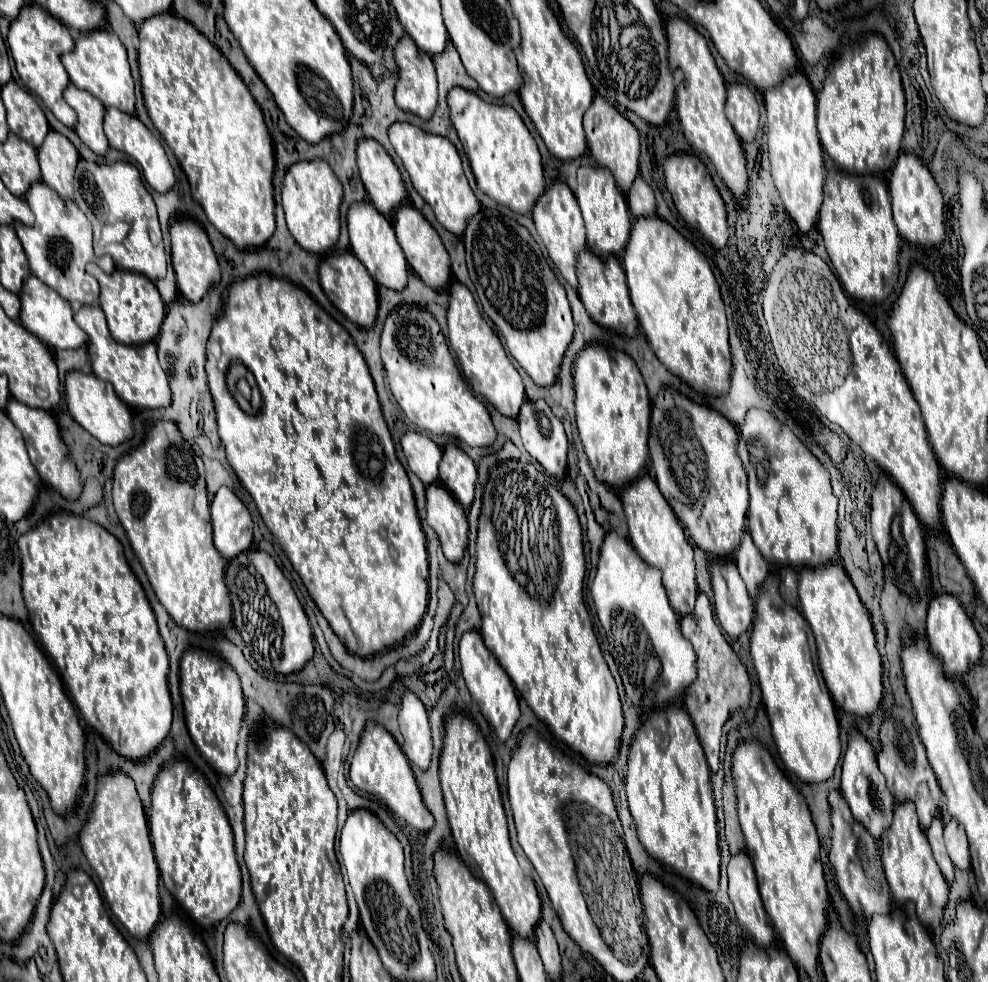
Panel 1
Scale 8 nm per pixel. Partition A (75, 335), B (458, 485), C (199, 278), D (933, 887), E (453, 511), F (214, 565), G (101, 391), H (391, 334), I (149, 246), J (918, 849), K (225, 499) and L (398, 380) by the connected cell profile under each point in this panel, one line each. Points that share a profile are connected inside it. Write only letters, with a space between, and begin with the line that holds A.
A
B
C
D J
E
F
G
H L
I
K

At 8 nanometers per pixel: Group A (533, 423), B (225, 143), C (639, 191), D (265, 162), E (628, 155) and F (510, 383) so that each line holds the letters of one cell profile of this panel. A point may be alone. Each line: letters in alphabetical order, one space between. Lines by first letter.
A
B D
C
E
F

